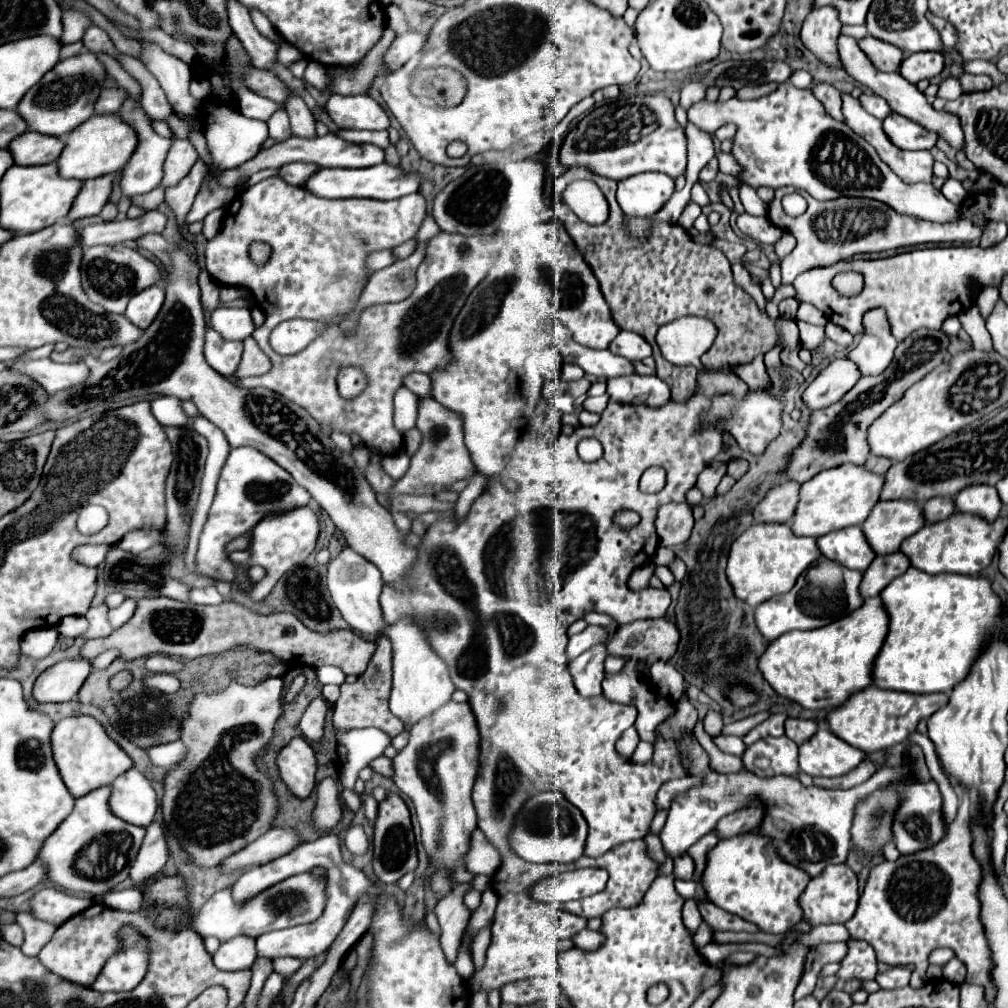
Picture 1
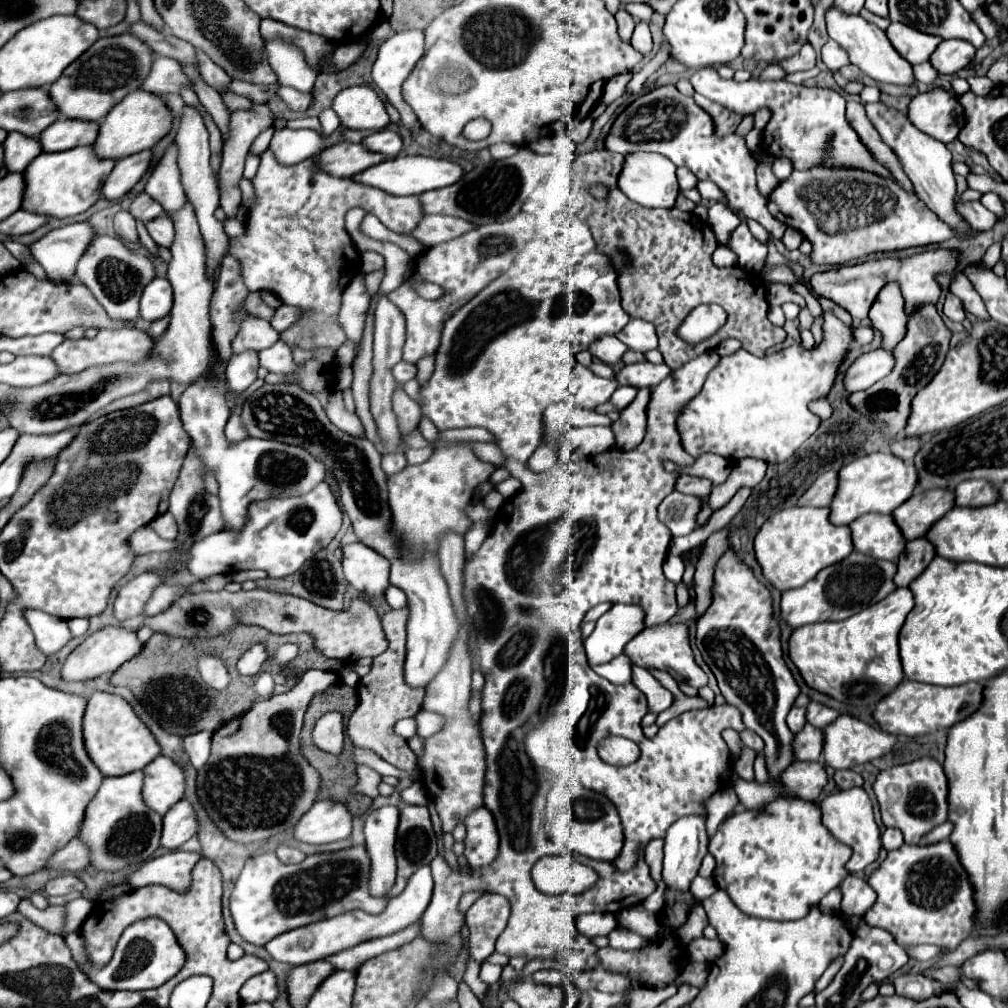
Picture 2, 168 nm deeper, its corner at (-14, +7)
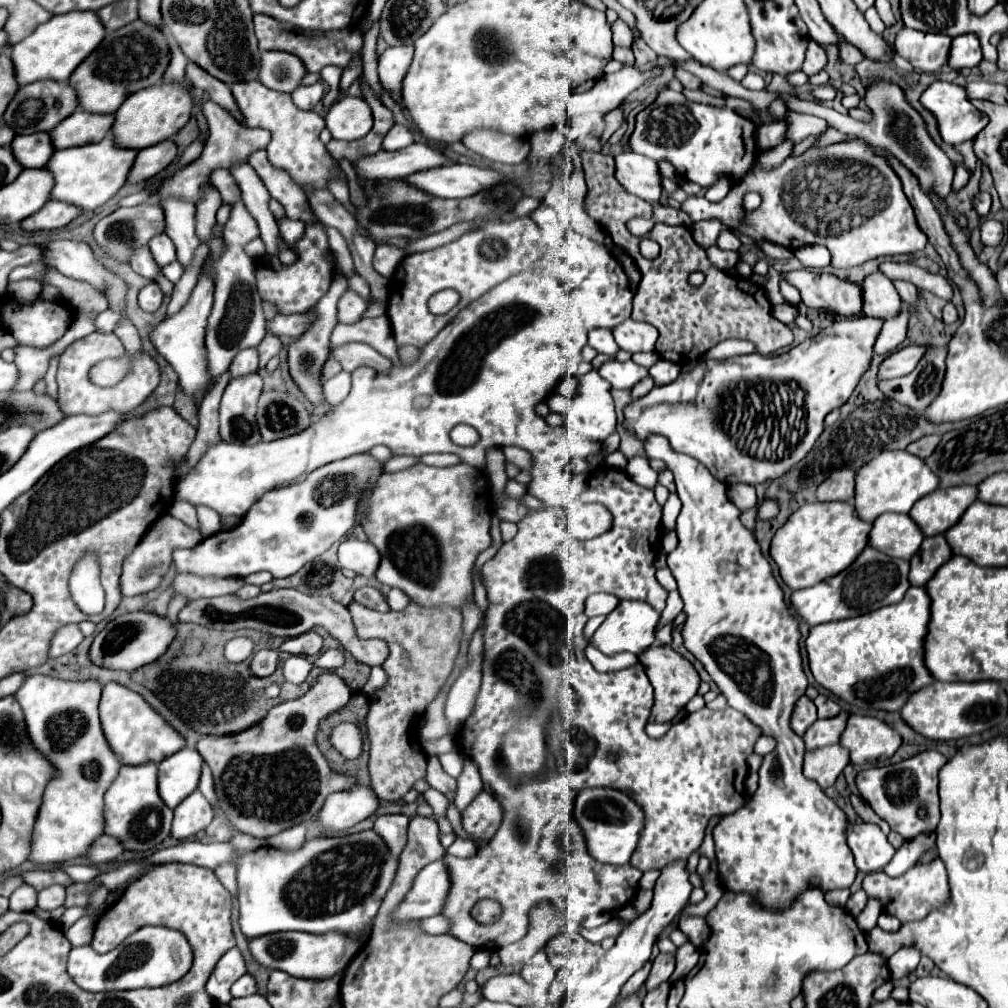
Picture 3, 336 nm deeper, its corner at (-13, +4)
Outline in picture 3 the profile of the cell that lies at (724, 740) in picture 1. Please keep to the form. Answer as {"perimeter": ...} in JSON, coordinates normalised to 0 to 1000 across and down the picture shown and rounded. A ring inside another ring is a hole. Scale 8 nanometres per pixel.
{"perimeter":[[[754,730],[752,732],[752,736],[750,736],[750,740],[748,740],[748,746],[750,748],[754,748],[754,750],[758,750],[758,748],[762,748],[762,746],[766,746],[768,744],[768,734],[766,732],[762,732],[762,730]]]}

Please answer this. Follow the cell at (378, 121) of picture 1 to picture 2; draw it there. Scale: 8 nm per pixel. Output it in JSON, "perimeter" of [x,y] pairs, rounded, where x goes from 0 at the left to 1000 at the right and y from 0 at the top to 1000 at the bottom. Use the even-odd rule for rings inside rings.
{"perimeter":[[[344,86],[334,92],[328,108],[342,128],[382,128],[386,114],[368,86]]]}

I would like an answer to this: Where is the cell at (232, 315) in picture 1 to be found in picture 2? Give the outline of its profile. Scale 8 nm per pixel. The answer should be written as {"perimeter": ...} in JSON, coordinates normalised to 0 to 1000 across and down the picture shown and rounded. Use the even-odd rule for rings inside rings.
{"perimeter":[[[247,313],[241,326],[231,338],[231,350],[243,350],[243,348],[257,350],[269,344],[273,338],[277,338],[277,328],[273,328],[265,318]]]}

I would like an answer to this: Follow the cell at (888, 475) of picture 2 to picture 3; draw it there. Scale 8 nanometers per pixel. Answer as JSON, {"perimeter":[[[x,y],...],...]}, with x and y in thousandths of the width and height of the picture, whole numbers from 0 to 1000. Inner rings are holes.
{"perimeter":[[[897,446],[895,448],[875,448],[875,452],[869,452],[867,456],[863,456],[863,460],[857,460],[849,468],[847,504],[855,516],[867,518],[877,508],[899,510],[907,502],[909,496],[927,488],[929,484],[931,484],[931,472],[923,468],[923,464],[917,460],[915,454],[903,452]]]}

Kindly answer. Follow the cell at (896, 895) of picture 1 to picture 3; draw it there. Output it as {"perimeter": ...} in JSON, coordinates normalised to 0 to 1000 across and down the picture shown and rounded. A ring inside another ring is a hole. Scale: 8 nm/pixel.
{"perimeter":[[[929,849],[927,853],[923,853],[919,857],[905,859],[901,865],[897,865],[891,871],[883,871],[875,863],[865,865],[857,871],[855,883],[863,891],[867,891],[875,897],[875,905],[879,905],[883,909],[889,909],[895,917],[907,915],[907,913],[917,913],[927,901],[935,901],[935,897],[938,897],[938,893],[942,893],[940,865],[938,865],[938,859],[935,857],[933,849]]]}

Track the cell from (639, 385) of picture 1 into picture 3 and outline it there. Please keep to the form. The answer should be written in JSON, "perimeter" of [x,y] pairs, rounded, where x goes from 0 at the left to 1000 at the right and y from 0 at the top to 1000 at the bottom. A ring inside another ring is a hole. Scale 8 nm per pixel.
{"perimeter":[[[605,357],[593,369],[599,377],[607,381],[607,385],[613,385],[613,387],[625,387],[629,381],[633,381],[643,373],[643,365],[633,363],[627,357],[621,357],[621,359]]]}

